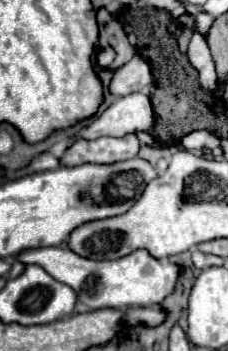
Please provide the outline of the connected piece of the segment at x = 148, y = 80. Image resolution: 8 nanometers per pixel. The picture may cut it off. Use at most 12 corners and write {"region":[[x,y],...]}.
{"region":[[136,54],[114,72],[108,90],[116,98],[150,94],[154,78]]}

